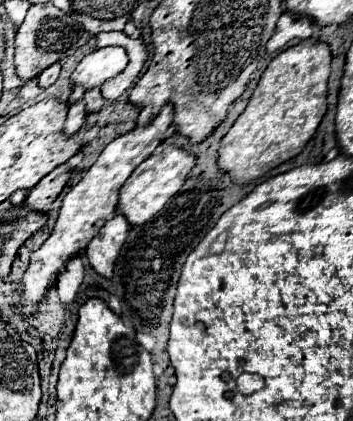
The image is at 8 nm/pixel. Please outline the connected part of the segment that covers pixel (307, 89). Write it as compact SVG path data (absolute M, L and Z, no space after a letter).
M307 39L299 41L299 45L287 47L283 53L275 55L271 63L267 65L265 73L261 75L245 111L237 117L229 133L221 139L219 147L219 167L227 171L235 183L247 183L251 179L257 179L277 167L279 163L295 157L305 143L313 137L317 131L325 111L327 111L327 79L331 73L331 51L325 41L319 39Z

